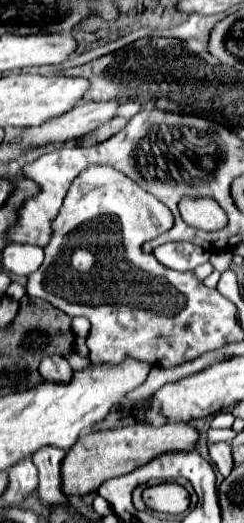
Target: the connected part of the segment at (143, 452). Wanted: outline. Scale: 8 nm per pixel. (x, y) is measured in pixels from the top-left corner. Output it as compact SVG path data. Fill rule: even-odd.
M167 423L161 427L151 425L135 425L125 429L113 431L85 431L79 435L79 443L71 447L67 457L61 465L61 479L63 479L63 493L69 495L87 495L95 493L99 485L111 477L119 477L131 473L135 467L149 463L151 459L167 453L167 451L193 451L199 441L199 433L189 423Z

